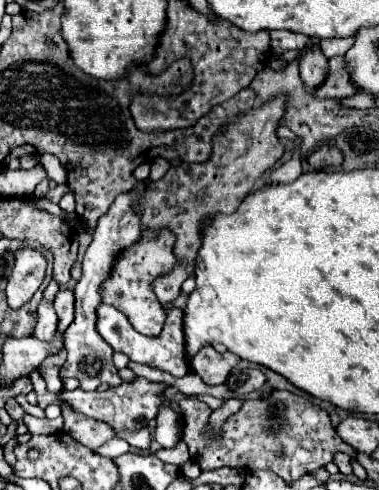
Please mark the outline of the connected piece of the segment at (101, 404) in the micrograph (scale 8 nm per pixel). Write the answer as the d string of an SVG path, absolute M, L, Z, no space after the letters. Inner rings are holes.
M35 370L31 374L31 382L33 382L33 392L37 394L38 405L45 409L49 404L57 404L57 406L65 406L69 404L75 412L81 412L87 418L99 420L109 424L113 430L141 430L149 424L149 420L153 420L159 412L159 404L161 404L161 392L169 388L169 384L163 382L147 382L145 378L137 378L133 384L119 384L115 388L109 388L107 392L85 392L81 388L69 392L69 390L59 390L55 394L51 394L47 390L41 374Z

